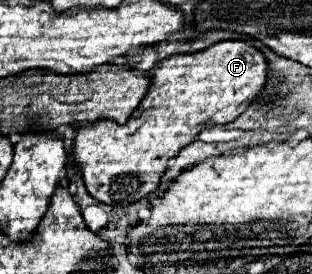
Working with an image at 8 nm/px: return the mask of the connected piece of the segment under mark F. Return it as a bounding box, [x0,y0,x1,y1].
[74,41,266,205]

